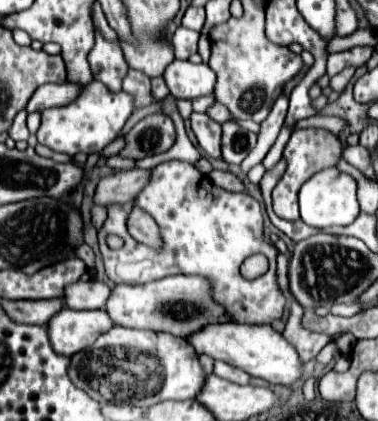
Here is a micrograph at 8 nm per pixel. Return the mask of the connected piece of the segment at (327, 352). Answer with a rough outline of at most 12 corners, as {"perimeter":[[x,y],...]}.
{"perimeter":[[328,343],[316,361],[327,365],[336,355],[336,343]]}

